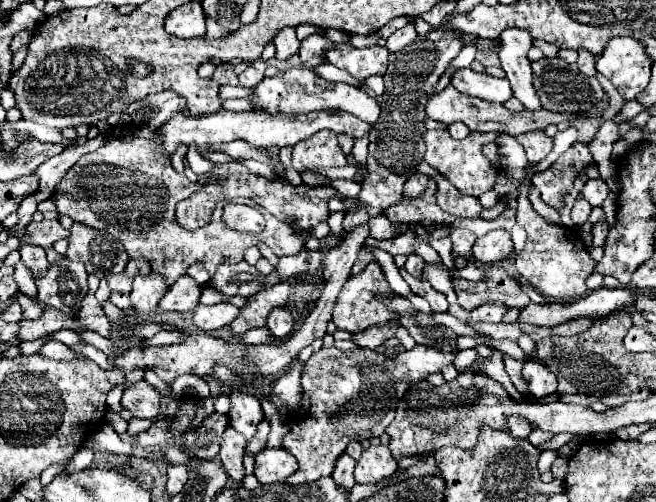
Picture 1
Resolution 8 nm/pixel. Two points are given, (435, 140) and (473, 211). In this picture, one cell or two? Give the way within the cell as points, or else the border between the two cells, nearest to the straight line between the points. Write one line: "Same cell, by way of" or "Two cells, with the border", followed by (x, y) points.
Two cells, with the border (424, 160), (435, 170), (442, 173), (458, 191), (478, 197)

